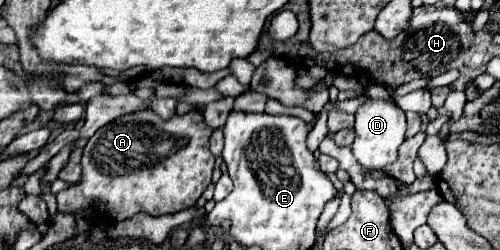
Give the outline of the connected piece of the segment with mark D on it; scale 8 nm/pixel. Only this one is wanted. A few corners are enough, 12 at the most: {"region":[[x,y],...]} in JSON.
{"region":[[386,100],[356,112],[352,152],[364,172],[396,162],[406,116]]}

